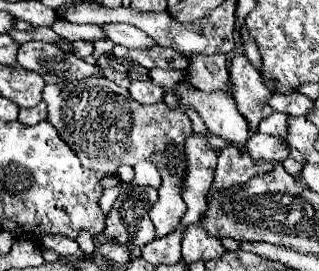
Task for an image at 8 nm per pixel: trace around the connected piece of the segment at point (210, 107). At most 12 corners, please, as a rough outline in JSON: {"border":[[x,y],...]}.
{"border":[[176,85],[210,133],[246,149],[252,131],[224,91]]}

